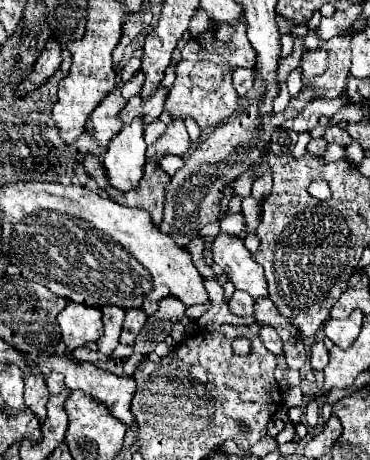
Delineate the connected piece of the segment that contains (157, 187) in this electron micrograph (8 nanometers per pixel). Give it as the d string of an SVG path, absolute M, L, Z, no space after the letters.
M147 162L145 164L145 176L141 178L139 186L127 194L121 194L109 186L109 198L113 198L117 204L123 206L135 206L143 208L151 214L153 222L159 224L163 216L163 202L165 202L165 184L169 182L169 176L161 170L159 164Z

